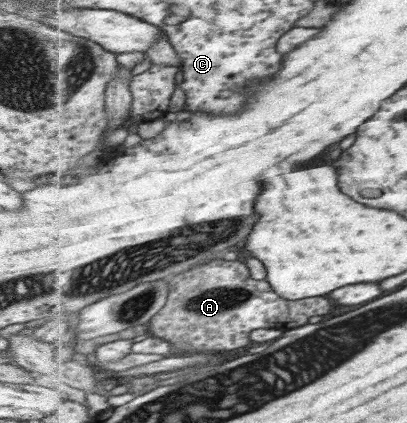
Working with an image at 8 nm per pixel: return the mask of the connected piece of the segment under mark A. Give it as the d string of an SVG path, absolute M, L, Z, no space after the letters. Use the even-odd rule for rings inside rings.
M242 258L234 261L216 259L208 265L200 265L198 269L178 275L166 306L148 323L148 327L150 335L167 341L179 354L206 349L234 351L250 345L250 333L254 329L288 329L284 323L296 321L306 325L310 317L328 315L332 309L334 303L326 297L304 301L282 299L268 281L256 281L251 276L246 260Z

